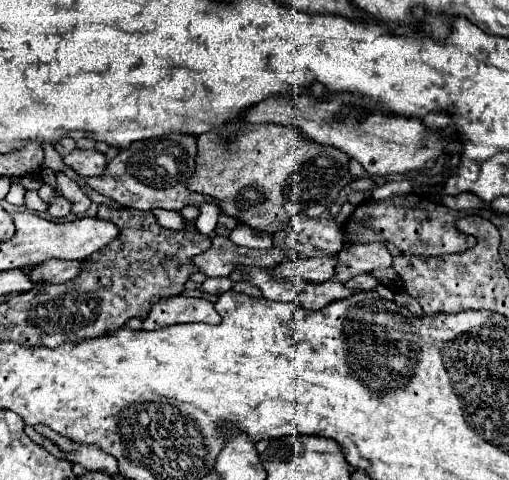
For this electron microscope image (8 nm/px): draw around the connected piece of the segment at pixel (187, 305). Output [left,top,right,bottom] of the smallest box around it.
[144,297,220,331]

